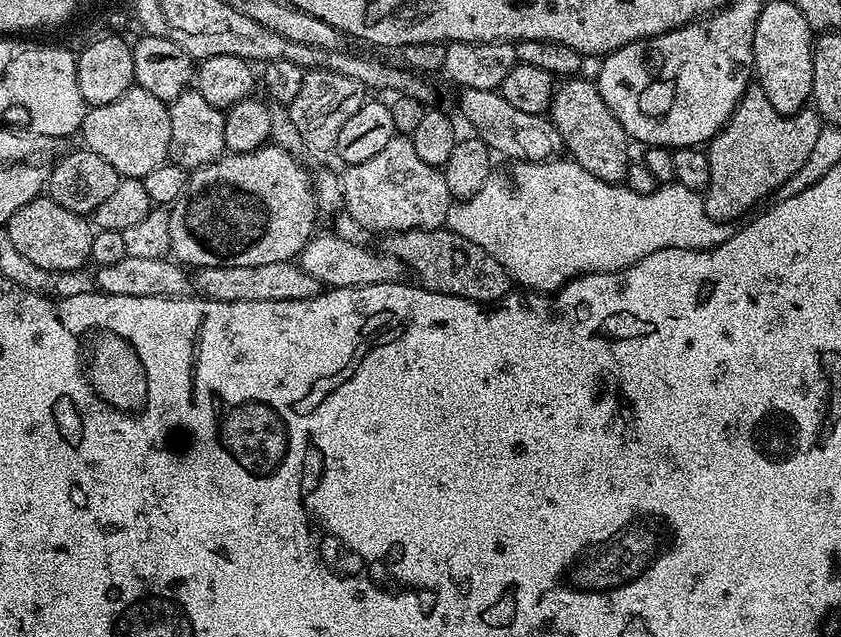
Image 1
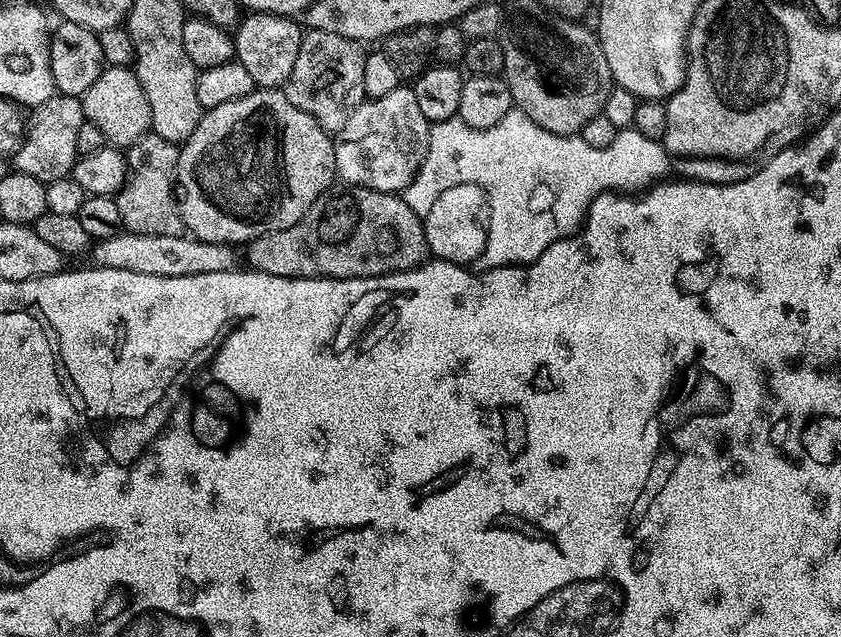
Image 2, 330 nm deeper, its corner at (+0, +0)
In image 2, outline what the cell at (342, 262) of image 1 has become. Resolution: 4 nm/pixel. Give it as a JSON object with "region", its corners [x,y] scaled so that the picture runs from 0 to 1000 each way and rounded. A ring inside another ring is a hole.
{"region":[[[144,363],[136,374],[115,377],[108,385],[108,413],[115,421],[131,424],[159,424],[159,430],[183,430],[193,436],[216,436],[226,430],[254,430],[275,427],[276,402],[272,385],[251,383],[234,377],[227,367],[203,370],[202,367],[159,367]]]}

